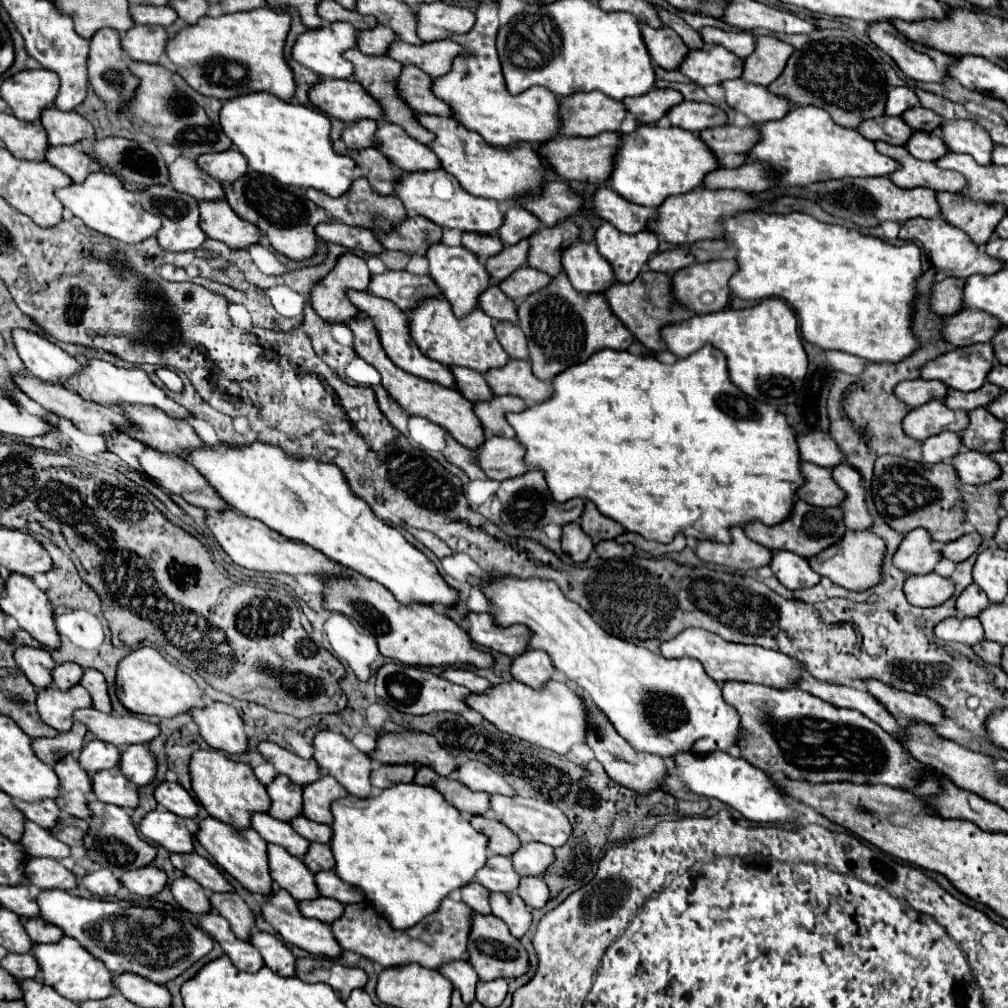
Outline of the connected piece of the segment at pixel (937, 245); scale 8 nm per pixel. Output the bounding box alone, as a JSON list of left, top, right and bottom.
[898,216,1004,278]

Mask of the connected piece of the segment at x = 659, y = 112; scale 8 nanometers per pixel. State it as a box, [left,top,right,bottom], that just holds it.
[622,88,684,124]

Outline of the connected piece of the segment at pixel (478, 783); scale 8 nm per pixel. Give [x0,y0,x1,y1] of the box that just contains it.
[456,760,516,796]

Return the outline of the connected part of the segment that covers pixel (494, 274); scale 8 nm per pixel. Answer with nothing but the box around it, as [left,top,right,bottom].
[484,238,528,284]

